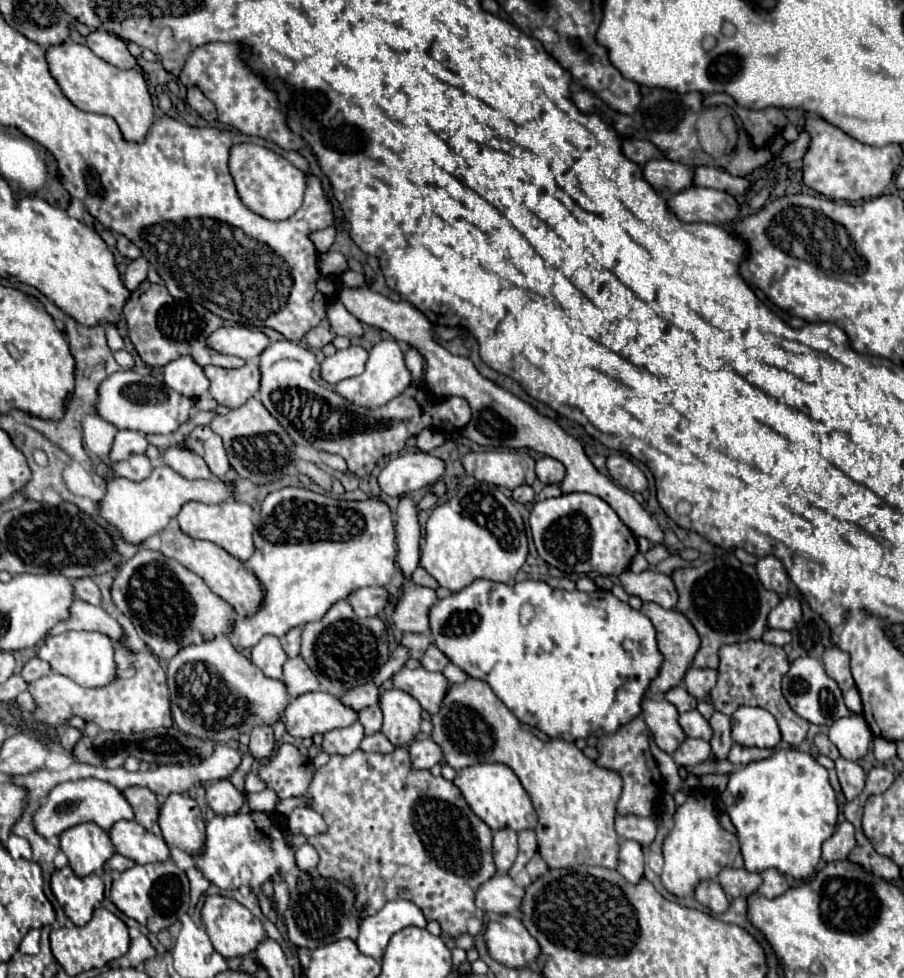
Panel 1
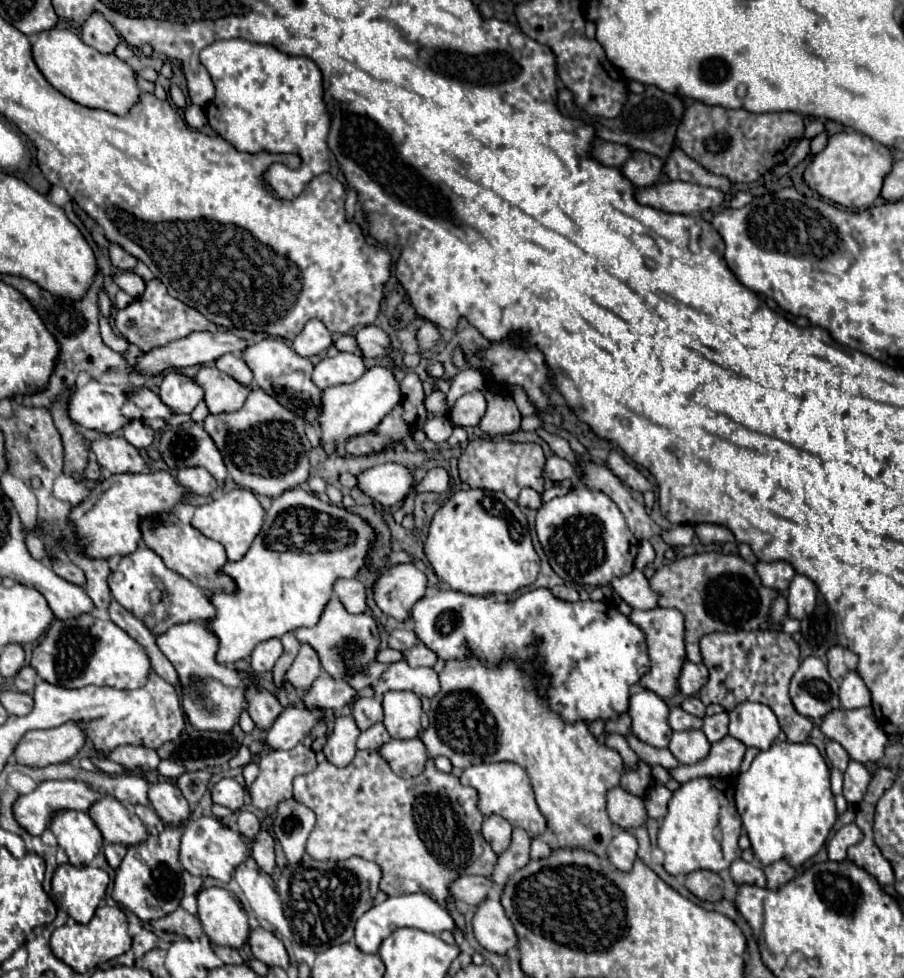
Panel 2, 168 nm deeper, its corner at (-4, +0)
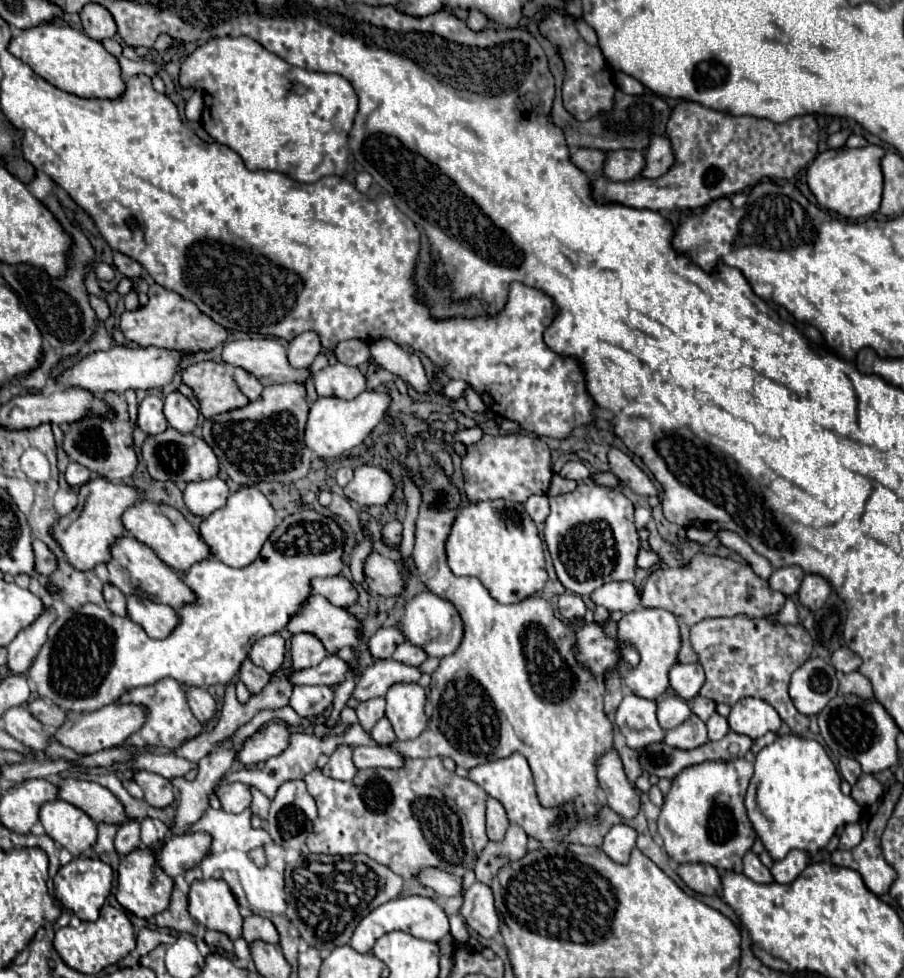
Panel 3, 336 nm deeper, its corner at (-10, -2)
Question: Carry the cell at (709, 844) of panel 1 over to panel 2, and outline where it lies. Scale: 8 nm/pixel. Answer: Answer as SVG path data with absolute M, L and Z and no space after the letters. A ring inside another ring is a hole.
M710 776L694 778L694 780L680 784L680 788L672 794L672 798L668 802L668 812L662 818L660 830L658 830L658 848L666 856L664 868L668 874L686 876L686 874L690 874L694 870L702 870L702 868L720 872L720 870L728 870L732 860L740 858L742 848L738 846L738 838L742 834L742 824L740 824L740 816L738 816L736 804L734 804L734 792L736 792L734 782L728 782L722 778L710 778Z

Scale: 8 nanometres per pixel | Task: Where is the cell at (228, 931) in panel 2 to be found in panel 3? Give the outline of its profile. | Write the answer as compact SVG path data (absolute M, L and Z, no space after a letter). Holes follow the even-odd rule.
M198 880L190 886L192 918L196 918L206 930L226 934L230 940L242 936L244 918L240 916L238 902L224 880Z

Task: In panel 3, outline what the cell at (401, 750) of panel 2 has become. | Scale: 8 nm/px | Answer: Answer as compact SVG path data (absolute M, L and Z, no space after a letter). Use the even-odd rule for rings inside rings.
M358 746L354 748L354 764L356 768L402 768L406 758L402 752L394 750L392 746Z

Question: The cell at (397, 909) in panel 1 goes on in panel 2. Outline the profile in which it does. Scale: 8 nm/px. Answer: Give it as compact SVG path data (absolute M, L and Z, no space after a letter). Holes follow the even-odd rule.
M418 892L418 894L402 894L402 896L390 896L386 902L382 904L374 904L368 912L364 912L360 916L360 920L356 922L354 928L354 944L362 950L362 952L378 952L380 942L384 938L388 938L388 934L392 934L396 928L418 928L430 934L440 934L442 930L454 930L454 920L450 918L448 910L444 906L440 906L436 900L432 900L428 894Z

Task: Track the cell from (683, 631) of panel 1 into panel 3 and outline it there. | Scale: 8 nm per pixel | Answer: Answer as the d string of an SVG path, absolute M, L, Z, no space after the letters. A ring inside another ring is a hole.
M642 608L642 610L636 610L636 612L622 616L622 620L618 622L618 638L620 638L620 642L634 644L642 656L642 660L636 668L620 664L620 672L622 672L622 678L628 684L628 688L636 696L642 696L648 700L660 698L670 686L668 672L678 662L678 648L680 648L678 618L666 610Z

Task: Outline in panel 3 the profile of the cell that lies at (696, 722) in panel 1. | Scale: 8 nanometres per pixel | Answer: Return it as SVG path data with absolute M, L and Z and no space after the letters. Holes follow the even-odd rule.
M662 696L658 700L658 722L664 730L684 724L686 720L690 720L690 716L692 716L692 710L678 696Z

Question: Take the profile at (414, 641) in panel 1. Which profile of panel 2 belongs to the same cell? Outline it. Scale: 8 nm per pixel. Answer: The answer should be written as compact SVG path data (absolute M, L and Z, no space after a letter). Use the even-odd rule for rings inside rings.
M396 628L390 632L390 638L388 638L388 646L390 648L396 648L396 650L408 650L408 646L414 646L418 644L418 638L414 634L414 630L410 628Z

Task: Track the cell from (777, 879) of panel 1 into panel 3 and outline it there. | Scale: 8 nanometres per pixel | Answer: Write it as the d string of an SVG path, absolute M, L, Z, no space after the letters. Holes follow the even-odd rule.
M792 850L784 860L774 862L770 868L774 880L778 884L790 884L796 880L796 876L808 866L808 854L802 850Z

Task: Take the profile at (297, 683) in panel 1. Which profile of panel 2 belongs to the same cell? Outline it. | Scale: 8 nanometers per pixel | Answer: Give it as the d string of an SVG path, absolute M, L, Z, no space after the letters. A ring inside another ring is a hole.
M302 644L286 678L296 690L304 690L304 686L310 686L320 676L320 672L322 672L322 666L316 650L308 644Z

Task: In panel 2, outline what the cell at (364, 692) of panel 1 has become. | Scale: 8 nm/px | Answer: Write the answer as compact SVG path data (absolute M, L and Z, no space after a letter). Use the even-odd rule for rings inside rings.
M322 674L302 694L302 704L306 708L342 708L350 704L352 698L356 698L356 690L352 686Z

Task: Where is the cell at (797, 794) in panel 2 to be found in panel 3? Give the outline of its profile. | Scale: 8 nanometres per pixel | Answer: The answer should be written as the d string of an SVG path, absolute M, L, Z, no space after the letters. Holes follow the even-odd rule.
M796 734L778 736L756 756L756 772L746 792L748 818L772 860L782 860L790 850L814 854L830 842L840 824L860 820L862 808L840 792L840 774L826 750L810 738Z

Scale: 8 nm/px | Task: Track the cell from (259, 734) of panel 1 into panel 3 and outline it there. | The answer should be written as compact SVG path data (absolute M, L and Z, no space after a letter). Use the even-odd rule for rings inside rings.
M244 660L242 668L240 668L240 680L246 684L246 688L250 690L250 694L258 694L268 684L270 674L266 670L254 666L250 660Z

